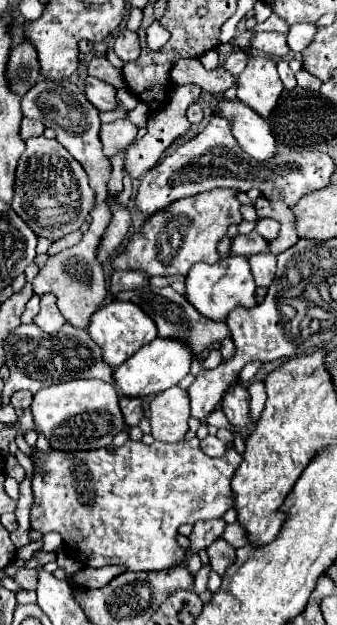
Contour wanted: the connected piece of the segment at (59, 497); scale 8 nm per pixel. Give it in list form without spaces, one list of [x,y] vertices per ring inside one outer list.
[[[196,437],[178,443],[144,445],[142,441],[126,441],[122,447],[102,447],[90,451],[58,451],[58,449],[32,449],[34,473],[32,491],[34,503],[30,511],[30,527],[40,533],[60,533],[66,549],[86,567],[122,565],[130,571],[154,571],[182,563],[186,553],[178,547],[178,527],[184,523],[208,521],[222,517],[234,505],[230,481],[242,463],[236,449],[226,449],[218,459],[202,453]]]

